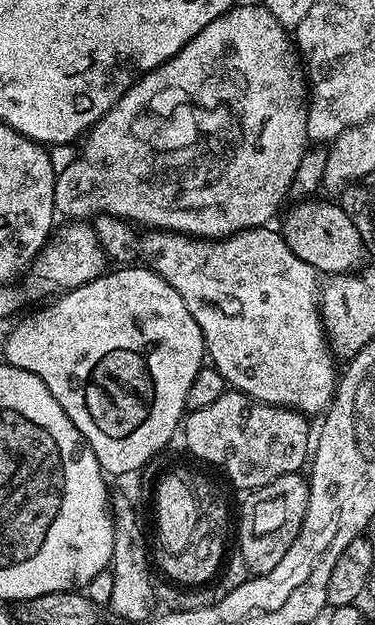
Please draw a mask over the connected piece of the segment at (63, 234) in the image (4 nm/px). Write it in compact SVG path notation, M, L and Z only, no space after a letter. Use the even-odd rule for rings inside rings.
M71 220L50 235L29 266L29 288L33 292L56 292L81 287L106 273L109 259L90 223Z

